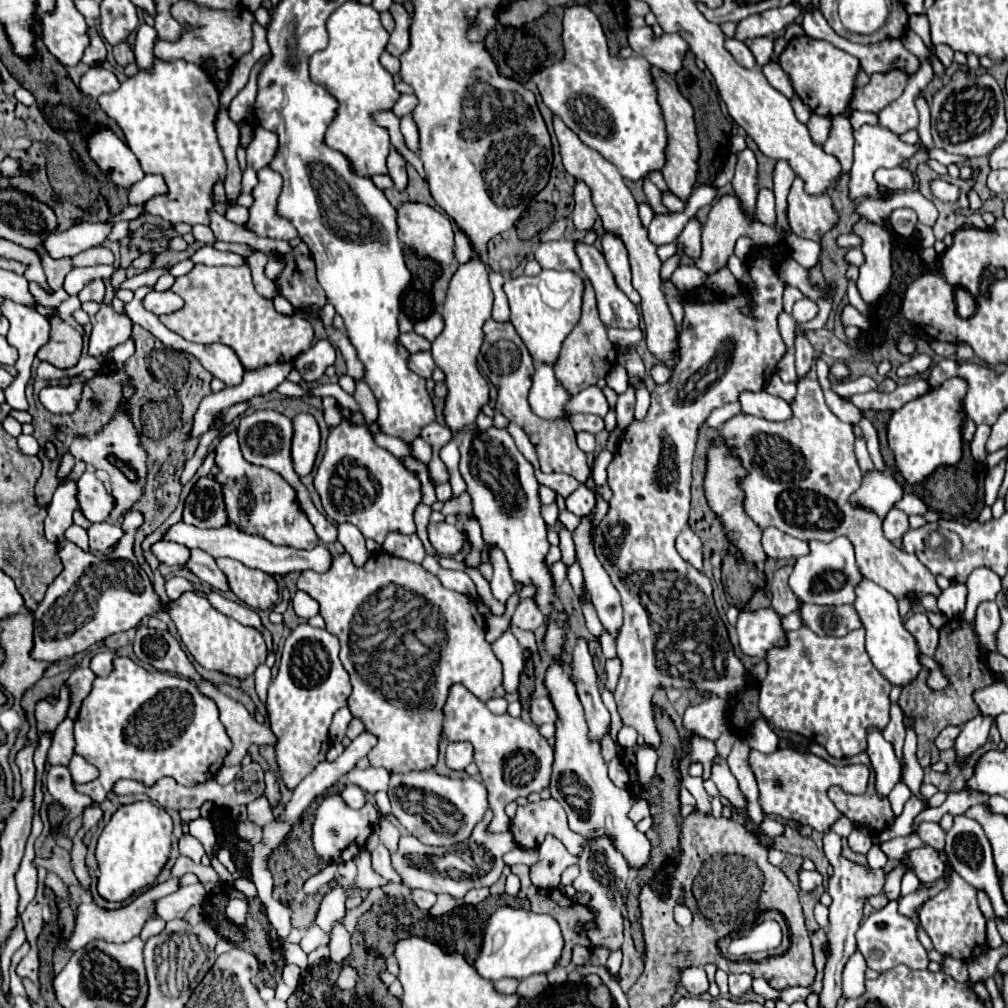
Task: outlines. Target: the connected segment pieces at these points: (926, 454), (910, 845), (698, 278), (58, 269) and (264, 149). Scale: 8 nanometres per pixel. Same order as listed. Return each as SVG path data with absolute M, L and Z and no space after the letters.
M959 377L945 381L939 389L929 391L927 395L909 401L903 409L897 409L889 421L889 447L895 455L897 469L909 483L925 481L939 465L957 465L963 457L961 425L965 419L963 413L963 393L967 393L967 383Z
M916 833L906 837L895 838L880 844L885 855L888 858L896 860L901 860L908 851L922 846L924 846L924 843Z
M689 265L689 267L679 267L673 277L671 277L673 285L679 289L679 291L693 291L693 289L699 289L705 285L707 281L707 275L701 273L695 265Z
M39 249L39 253L43 253L43 267L45 267L45 273L47 273L47 281L53 289L61 289L63 287L63 279L65 275L73 269L71 267L71 257L65 257L65 259L51 259L43 249Z
M255 127L255 139L247 149L247 171L243 173L243 191L251 193L257 185L257 171L273 161L279 147L279 139L273 131Z

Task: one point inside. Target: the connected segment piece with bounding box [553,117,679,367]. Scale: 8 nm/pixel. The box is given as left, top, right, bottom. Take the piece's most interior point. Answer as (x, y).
(614, 202)

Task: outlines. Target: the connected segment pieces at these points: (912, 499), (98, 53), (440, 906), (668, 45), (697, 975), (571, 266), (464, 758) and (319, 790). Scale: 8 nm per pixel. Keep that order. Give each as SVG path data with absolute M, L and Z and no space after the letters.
M907 493L907 497L903 497L903 501L899 501L897 507L901 511L905 511L907 515L925 515L927 513L927 505L919 497L909 495L909 493Z
M89 27L89 33L91 33L91 45L87 47L87 53L83 55L83 63L87 63L89 67L103 65L105 63L105 57L107 57L103 39L99 37L99 33L93 27Z
M439 895L439 899L437 899L437 903L429 909L429 915L431 917L441 917L441 915L445 915L445 913L449 913L455 905L459 905L461 901L459 899L453 899L453 897L447 897L447 895Z
M645 25L629 29L629 45L635 55L645 57L657 69L675 75L683 67L687 43L679 35L655 37L651 27Z
M691 967L691 969L685 969L683 975L681 975L681 985L687 987L687 991L693 995L693 997L699 997L703 993L709 991L709 979L705 975L705 969L703 967Z
M567 239L541 243L535 251L535 259L543 269L557 269L557 271L575 271L581 273L581 261L575 253L575 243Z
M451 743L447 747L447 765L451 769L463 771L473 761L473 745L471 743Z
M361 733L357 739L351 741L351 745L335 761L319 763L313 769L313 773L309 773L297 785L291 801L283 809L283 819L289 823L295 823L301 817L301 813L319 795L323 795L329 787L333 787L337 781L341 781L355 767L355 763L375 747L375 743L377 741L375 741L375 737L371 737L371 733Z

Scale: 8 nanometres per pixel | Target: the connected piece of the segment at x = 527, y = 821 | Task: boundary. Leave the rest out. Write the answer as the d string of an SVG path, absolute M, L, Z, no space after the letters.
M555 799L519 807L517 815L511 819L511 833L517 843L527 849L541 845L545 835L555 835L575 857L581 855L585 843L583 837L567 827L565 809Z

